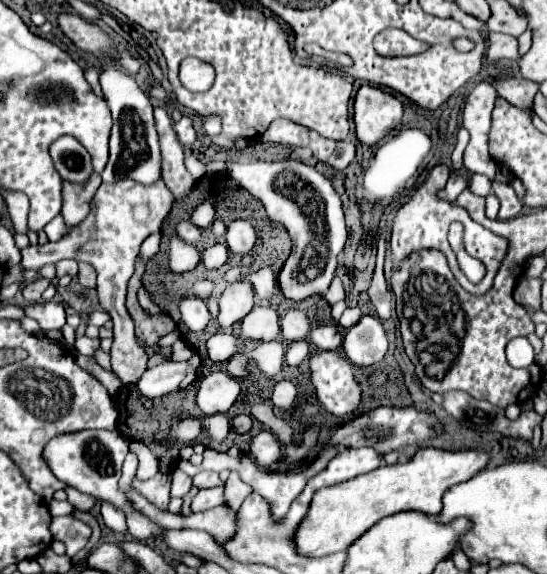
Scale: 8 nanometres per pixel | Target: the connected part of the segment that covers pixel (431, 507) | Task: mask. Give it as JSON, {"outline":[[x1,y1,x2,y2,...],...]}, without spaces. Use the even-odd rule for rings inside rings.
{"outline":[[419,448,413,458,405,464,393,464,393,466,379,466,377,470,351,478,349,482,341,482,337,486,329,486,329,488,321,488,311,502,309,514,305,516,305,520,301,522,297,534,295,534,295,544,297,544,297,552,301,556,325,556,331,552,339,552,339,550,347,550,361,534,365,534,373,524,377,524,381,518,391,516,395,512,403,512,403,510,421,510,429,516,437,516,443,508,443,494,459,484,459,482,467,482,469,478,473,478,477,472,481,472,489,462,489,454,485,450,443,450,443,448]]}

